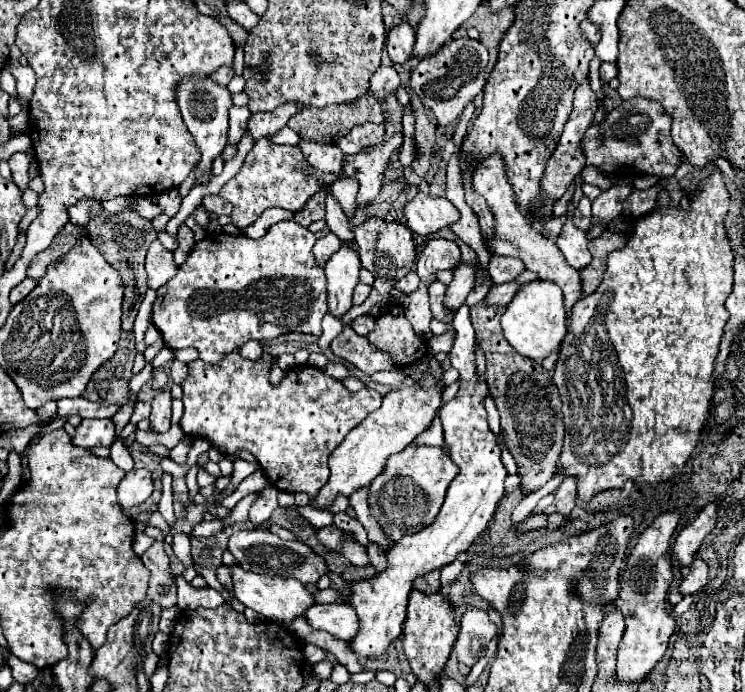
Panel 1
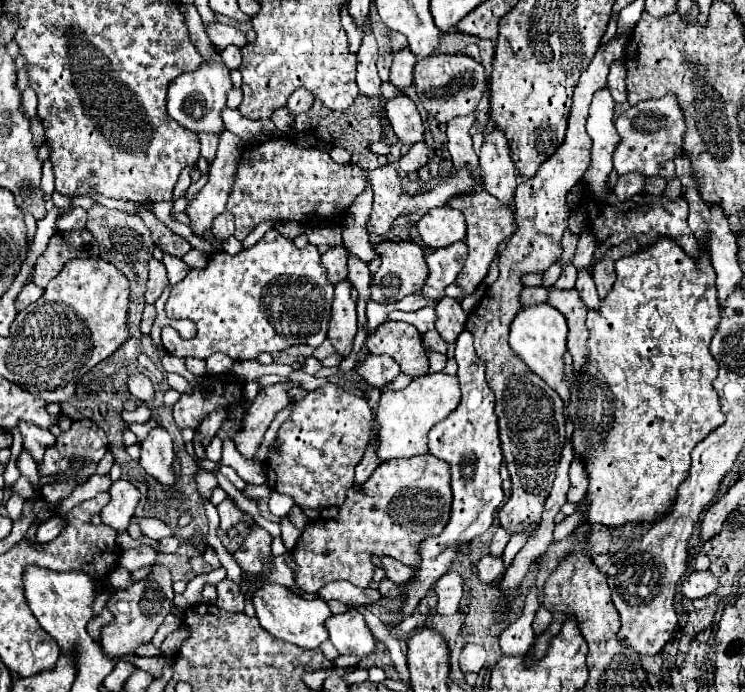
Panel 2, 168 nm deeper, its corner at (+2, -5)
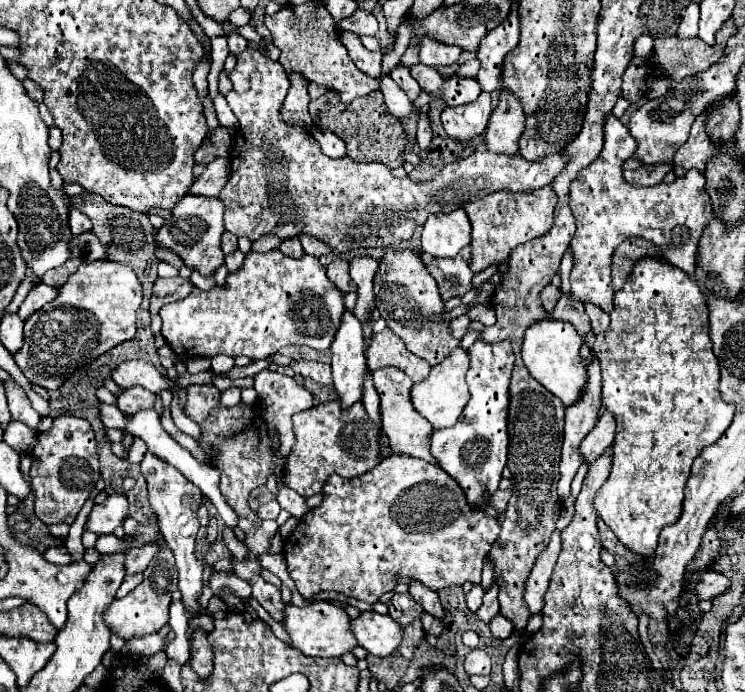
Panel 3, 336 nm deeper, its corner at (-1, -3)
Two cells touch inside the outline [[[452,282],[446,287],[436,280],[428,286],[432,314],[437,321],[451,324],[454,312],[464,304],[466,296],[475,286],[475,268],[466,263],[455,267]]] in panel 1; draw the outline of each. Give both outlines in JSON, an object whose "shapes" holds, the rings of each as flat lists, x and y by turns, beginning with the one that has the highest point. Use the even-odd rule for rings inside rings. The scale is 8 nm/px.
{"shapes":[[[466,263,455,267,452,282,447,286,443,306,445,310,455,312,464,304,466,296,475,286,475,268]],[[436,280,428,286,429,302,432,314,437,321,447,322,451,324,454,312,445,310,443,306,443,299,446,293,446,285,441,281]]]}

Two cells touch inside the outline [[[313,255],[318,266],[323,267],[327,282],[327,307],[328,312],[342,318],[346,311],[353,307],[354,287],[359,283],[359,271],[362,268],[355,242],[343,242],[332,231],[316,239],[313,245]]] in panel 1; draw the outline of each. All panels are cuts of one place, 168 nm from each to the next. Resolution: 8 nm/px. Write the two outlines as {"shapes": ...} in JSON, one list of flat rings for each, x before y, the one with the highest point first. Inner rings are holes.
{"shapes":[[[332,231,316,239,313,245,313,255,318,266,323,267,326,261,328,261,329,256,332,256,332,253,336,252,342,243,343,241,340,241]],[[343,242,336,252,329,256,328,261,323,266,325,279,327,282,327,307,328,312,342,318,346,311,353,307,353,294,354,287,359,283,359,271,362,268,360,257,358,255,357,245,355,242]]]}

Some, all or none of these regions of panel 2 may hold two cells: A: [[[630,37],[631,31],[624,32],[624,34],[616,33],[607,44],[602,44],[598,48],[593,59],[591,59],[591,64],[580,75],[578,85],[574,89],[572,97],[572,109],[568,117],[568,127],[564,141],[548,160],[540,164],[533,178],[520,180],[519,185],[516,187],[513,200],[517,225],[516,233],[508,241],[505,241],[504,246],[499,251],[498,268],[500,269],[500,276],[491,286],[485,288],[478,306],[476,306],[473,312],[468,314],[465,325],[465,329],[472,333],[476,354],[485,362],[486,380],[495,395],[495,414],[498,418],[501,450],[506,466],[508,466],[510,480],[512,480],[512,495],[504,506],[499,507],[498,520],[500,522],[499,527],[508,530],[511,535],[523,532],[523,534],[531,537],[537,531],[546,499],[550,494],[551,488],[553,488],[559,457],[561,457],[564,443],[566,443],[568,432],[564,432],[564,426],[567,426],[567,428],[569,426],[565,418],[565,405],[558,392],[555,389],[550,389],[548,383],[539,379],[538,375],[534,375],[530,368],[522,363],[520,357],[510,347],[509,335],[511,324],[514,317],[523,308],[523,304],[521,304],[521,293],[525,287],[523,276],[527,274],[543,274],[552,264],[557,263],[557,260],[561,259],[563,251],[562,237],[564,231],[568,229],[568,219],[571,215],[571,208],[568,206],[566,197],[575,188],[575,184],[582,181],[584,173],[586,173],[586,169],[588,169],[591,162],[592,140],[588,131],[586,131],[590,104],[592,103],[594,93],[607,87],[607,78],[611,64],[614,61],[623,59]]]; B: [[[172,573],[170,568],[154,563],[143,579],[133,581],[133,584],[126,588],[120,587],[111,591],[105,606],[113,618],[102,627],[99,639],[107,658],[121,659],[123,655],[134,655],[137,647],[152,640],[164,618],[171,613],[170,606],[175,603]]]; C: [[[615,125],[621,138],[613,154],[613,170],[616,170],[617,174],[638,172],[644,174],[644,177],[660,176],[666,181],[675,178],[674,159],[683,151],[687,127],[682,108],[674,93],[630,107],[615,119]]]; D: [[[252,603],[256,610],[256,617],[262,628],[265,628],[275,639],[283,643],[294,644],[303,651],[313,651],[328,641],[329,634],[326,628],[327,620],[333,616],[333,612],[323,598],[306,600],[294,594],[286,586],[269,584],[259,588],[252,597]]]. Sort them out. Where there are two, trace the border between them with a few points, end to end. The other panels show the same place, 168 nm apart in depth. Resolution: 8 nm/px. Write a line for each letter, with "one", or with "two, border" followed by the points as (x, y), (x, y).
A: one
B: one
C: one
D: one

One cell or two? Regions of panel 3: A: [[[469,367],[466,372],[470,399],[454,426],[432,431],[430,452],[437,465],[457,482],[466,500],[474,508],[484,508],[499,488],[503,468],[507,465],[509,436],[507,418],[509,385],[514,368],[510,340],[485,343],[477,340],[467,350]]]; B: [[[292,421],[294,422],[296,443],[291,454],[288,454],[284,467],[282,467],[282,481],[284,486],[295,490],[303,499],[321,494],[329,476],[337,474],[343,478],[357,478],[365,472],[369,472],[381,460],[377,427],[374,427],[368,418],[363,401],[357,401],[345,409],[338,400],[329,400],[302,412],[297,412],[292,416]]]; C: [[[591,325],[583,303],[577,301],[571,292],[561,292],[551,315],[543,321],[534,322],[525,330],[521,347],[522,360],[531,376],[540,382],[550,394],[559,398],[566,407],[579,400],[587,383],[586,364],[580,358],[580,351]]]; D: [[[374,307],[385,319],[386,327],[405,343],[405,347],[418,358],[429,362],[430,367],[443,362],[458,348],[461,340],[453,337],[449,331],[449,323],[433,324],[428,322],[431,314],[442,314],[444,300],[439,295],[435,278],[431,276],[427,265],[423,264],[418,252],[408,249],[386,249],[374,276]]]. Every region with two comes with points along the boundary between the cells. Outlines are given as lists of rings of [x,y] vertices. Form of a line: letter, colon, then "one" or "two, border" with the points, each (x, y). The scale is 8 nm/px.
A: one
B: one
C: two, border (549, 316), (568, 321), (584, 340)
D: one

